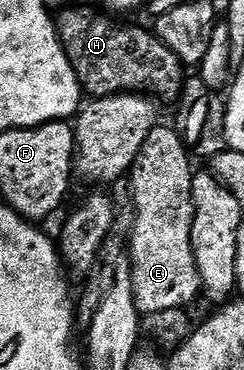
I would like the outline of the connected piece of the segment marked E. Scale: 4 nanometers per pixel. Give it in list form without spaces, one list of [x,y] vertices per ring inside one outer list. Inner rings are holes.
[[[157,124],[146,135],[146,143],[138,151],[136,161],[130,170],[132,182],[132,202],[136,208],[136,218],[132,224],[130,238],[130,264],[134,297],[141,314],[147,315],[158,311],[170,311],[191,306],[191,301],[201,296],[200,276],[192,250],[192,169],[193,158],[182,143],[175,128]]]

